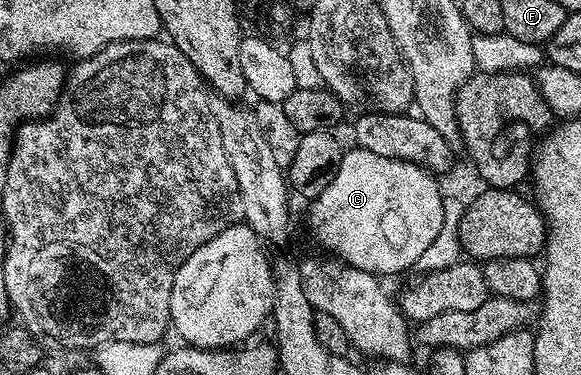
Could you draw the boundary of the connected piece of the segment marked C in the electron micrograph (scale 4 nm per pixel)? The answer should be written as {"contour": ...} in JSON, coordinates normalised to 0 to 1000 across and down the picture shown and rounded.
{"contour":[[[616,389],[606,400],[589,411],[583,461],[577,461],[570,493],[530,544],[532,605],[540,632],[566,667],[561,672],[568,683],[651,739],[683,733],[702,712],[716,715],[721,685],[735,675],[735,653],[742,653],[742,643],[756,632],[756,611],[762,611],[768,523],[759,520],[754,469],[718,435],[652,419],[652,408],[632,408]]]}

